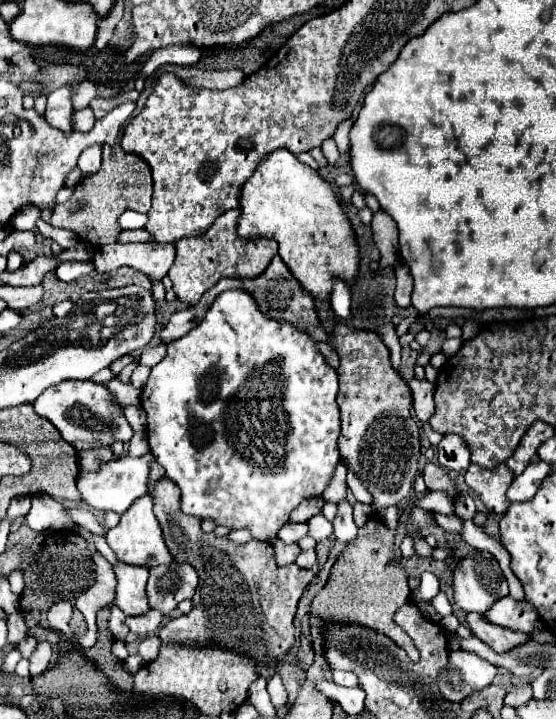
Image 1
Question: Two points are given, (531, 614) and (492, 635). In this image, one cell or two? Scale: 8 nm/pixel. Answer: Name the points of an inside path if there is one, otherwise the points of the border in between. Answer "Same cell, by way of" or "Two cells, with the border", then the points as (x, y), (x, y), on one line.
Two cells, with the border (484, 614), (484, 617), (489, 622), (497, 626), (518, 630), (529, 636)

